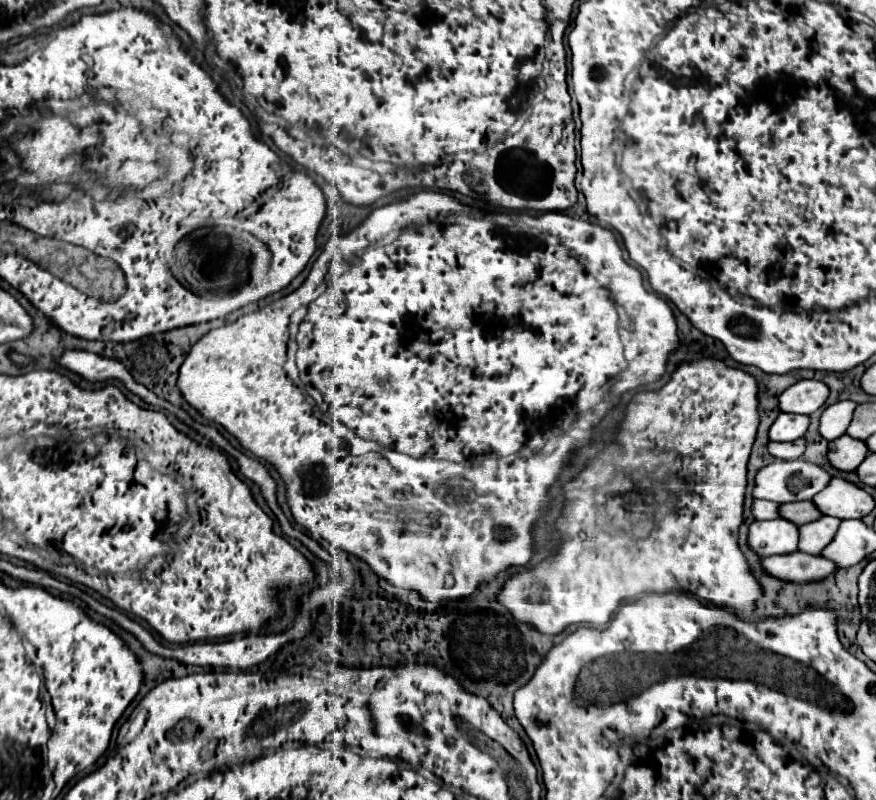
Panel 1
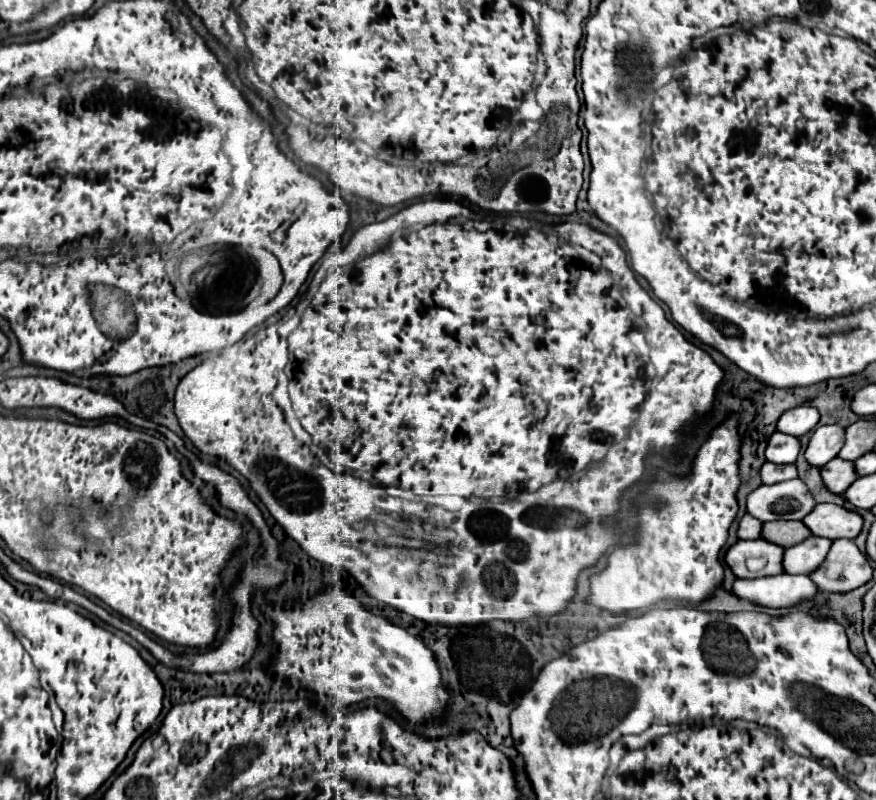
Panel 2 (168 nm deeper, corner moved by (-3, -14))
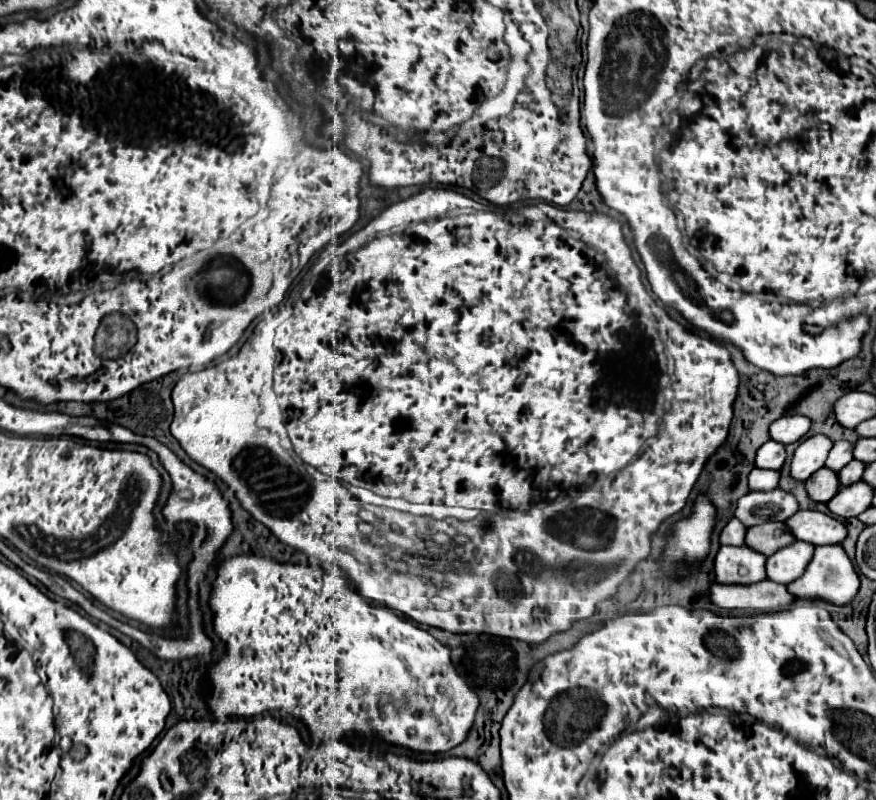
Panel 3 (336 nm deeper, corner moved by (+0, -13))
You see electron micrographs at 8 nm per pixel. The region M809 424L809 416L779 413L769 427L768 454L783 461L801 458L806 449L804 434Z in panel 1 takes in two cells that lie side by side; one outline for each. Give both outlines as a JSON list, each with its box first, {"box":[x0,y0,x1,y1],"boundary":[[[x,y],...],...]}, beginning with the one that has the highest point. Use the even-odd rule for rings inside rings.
[{"box":[769,412,809,442],"boundary":[[[781,412],[769,427],[769,441],[793,442],[798,438],[804,438],[809,424],[809,416]]]},{"box":[768,438,806,460],"boundary":[[[798,438],[793,442],[768,441],[768,454],[776,460],[798,460],[803,456],[806,449],[806,440]]]}]

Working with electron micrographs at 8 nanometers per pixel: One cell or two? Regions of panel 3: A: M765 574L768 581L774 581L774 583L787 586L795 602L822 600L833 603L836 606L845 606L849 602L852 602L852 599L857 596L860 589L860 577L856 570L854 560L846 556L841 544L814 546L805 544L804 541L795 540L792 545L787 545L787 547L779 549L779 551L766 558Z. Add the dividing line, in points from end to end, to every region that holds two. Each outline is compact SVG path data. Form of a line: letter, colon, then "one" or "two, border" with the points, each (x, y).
A: two, border (815, 546), (804, 570), (798, 577), (785, 585)

